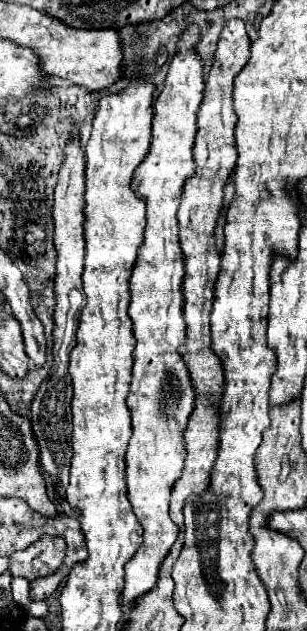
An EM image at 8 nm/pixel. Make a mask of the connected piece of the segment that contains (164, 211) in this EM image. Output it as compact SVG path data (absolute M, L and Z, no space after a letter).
M189 25L187 31L181 35L179 51L173 57L169 65L169 73L165 79L165 87L161 95L157 97L157 103L153 107L153 137L151 137L151 149L145 161L139 165L133 177L133 191L135 197L141 199L147 207L147 227L145 227L145 243L139 249L139 257L135 263L135 269L129 279L131 287L131 303L129 303L129 317L133 321L135 331L135 365L133 365L133 379L131 379L131 393L127 397L127 407L131 411L131 427L133 435L127 449L127 497L131 501L133 513L137 515L137 521L143 527L143 545L137 549L133 559L125 565L125 589L123 589L123 603L125 607L131 607L137 597L151 591L157 583L157 573L161 567L161 561L169 553L171 545L175 543L179 535L179 527L169 517L169 497L173 483L179 479L183 471L185 461L185 441L183 431L187 427L189 415L195 407L195 389L191 385L189 369L177 351L179 345L185 343L185 319L183 319L183 293L181 285L185 279L185 265L183 265L183 253L179 247L177 237L177 209L181 203L181 191L189 177L193 177L195 163L193 163L193 143L197 135L197 111L203 101L203 63L199 55L195 53L195 43L199 41L199 27Z

